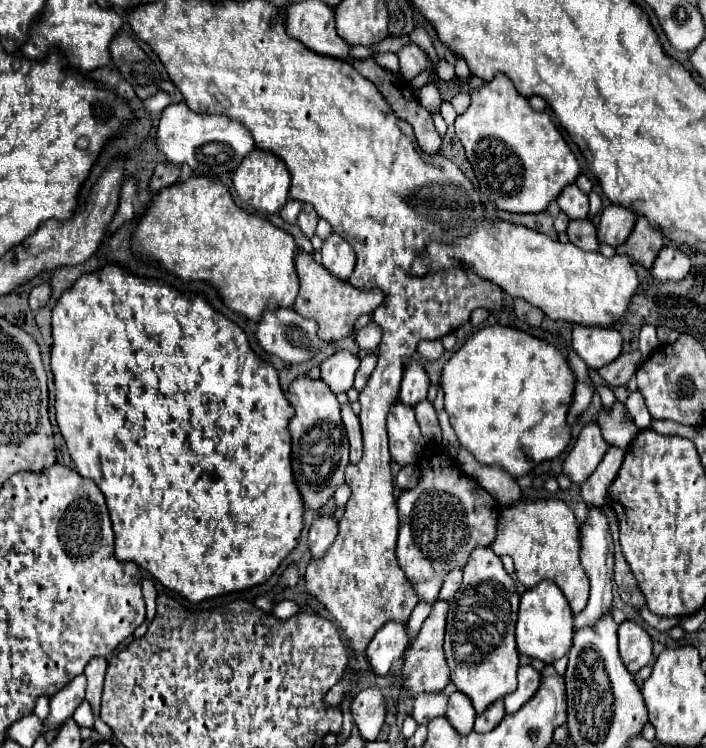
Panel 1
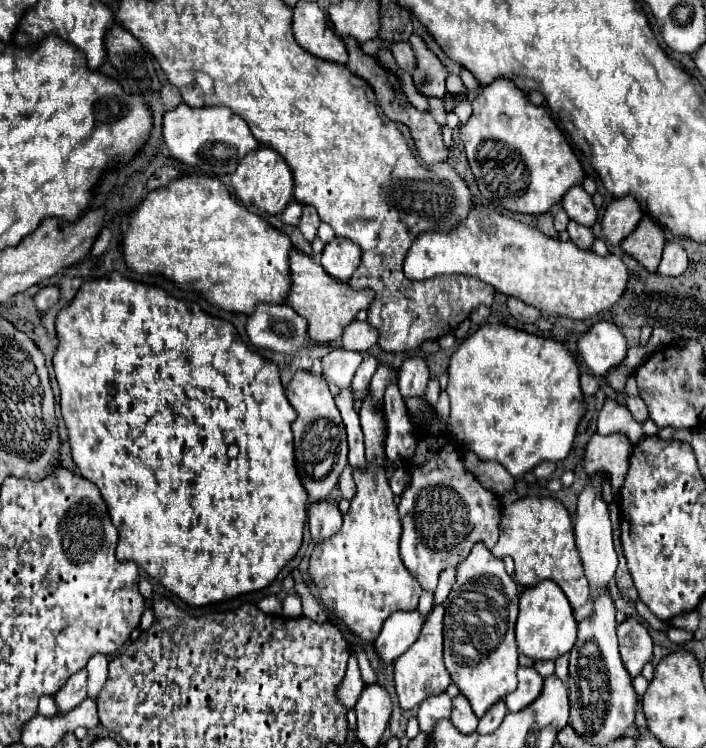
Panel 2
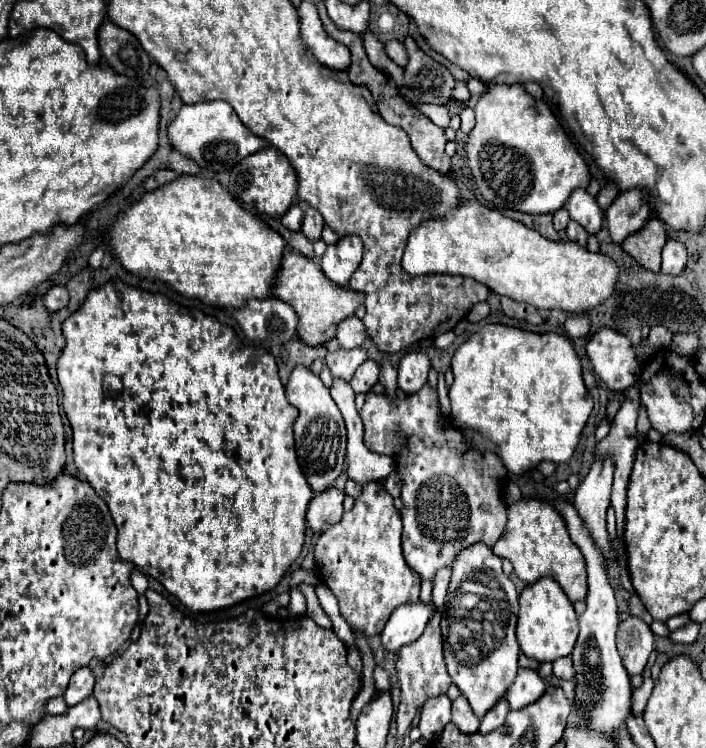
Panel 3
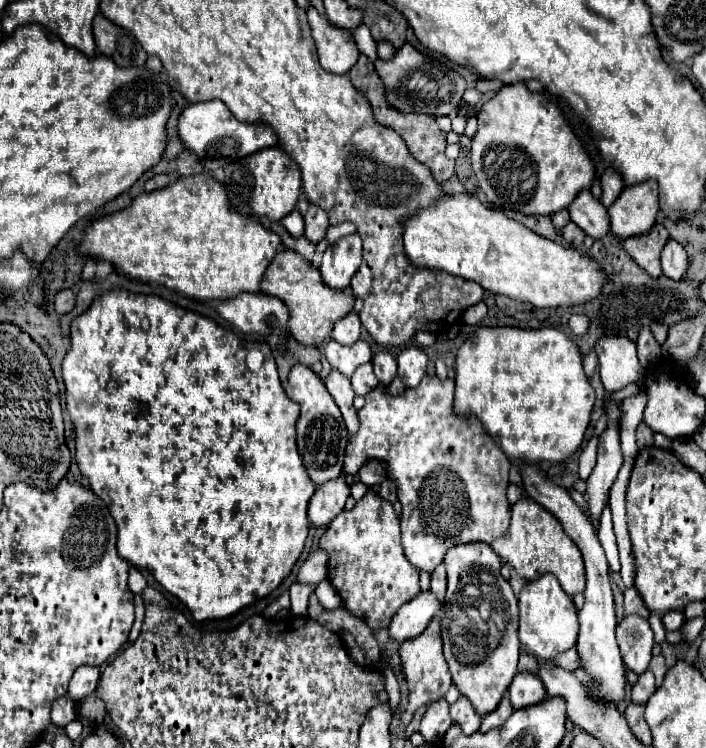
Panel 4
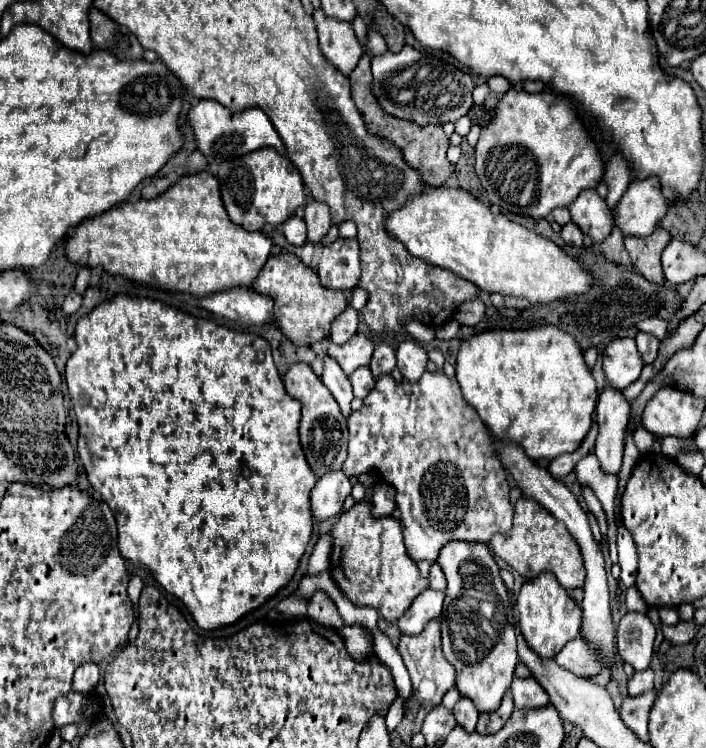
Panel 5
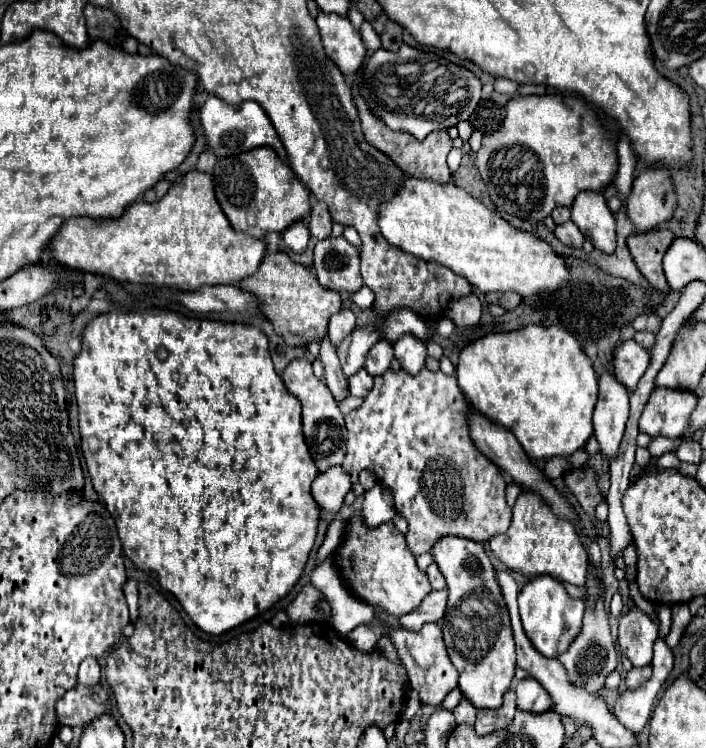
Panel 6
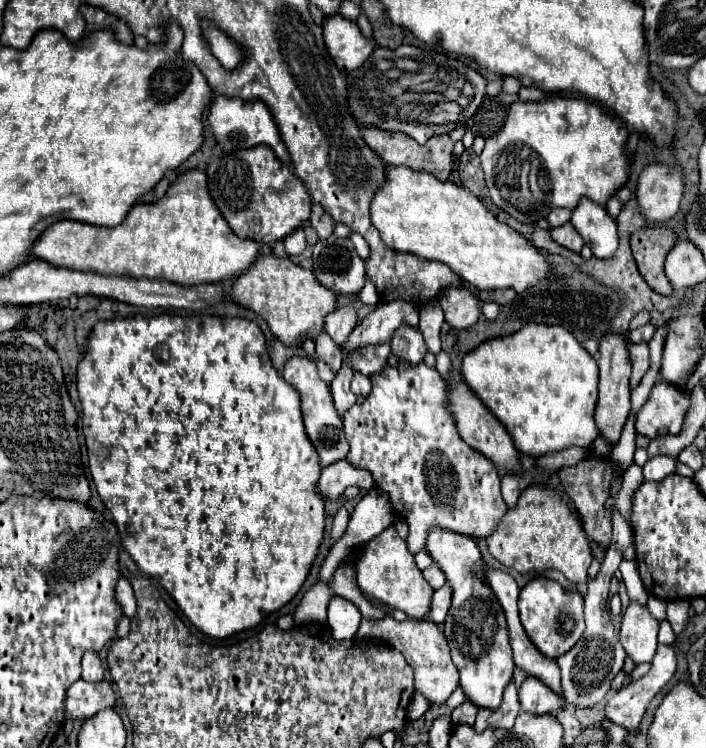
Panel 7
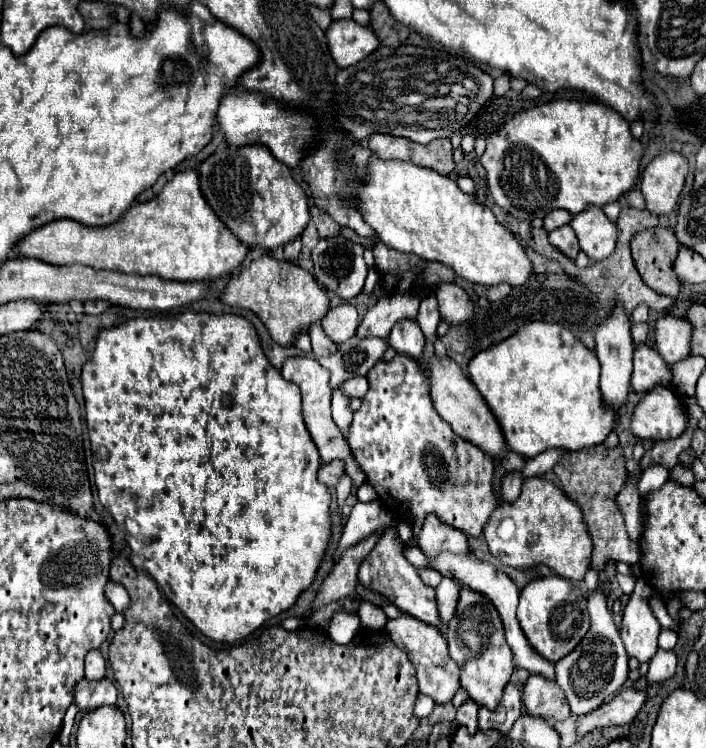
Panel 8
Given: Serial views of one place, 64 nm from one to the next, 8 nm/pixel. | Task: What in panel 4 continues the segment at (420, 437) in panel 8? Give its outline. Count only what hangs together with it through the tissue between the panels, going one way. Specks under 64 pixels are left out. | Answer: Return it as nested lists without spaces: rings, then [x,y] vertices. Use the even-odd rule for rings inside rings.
[[[426,374],[416,388],[406,388],[400,396],[388,394],[388,386],[380,382],[368,392],[366,404],[356,416],[360,428],[348,440],[344,472],[358,474],[370,460],[382,460],[386,464],[386,476],[398,486],[398,500],[402,504],[402,546],[410,564],[418,570],[432,572],[436,564],[444,562],[444,552],[452,548],[452,544],[490,544],[496,536],[502,536],[508,530],[510,502],[506,498],[506,488],[510,462],[474,414],[464,416],[454,410],[454,380],[440,380],[438,376]]]

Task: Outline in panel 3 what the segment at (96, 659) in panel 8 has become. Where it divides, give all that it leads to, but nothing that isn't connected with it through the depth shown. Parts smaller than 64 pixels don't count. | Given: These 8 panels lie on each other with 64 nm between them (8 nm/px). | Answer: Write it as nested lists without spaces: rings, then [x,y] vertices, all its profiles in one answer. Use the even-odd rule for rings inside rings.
[[[84,666],[80,670],[76,670],[72,674],[72,680],[64,692],[64,700],[68,706],[76,706],[78,702],[82,702],[84,698],[88,698],[92,694],[92,688],[94,688],[94,682],[96,682],[96,676],[92,672],[92,668]]]

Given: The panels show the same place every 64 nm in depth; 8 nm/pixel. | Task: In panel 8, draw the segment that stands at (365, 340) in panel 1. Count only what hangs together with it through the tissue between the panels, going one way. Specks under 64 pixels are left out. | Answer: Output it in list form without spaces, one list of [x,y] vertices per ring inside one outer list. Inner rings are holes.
[[[342,304],[334,310],[330,310],[324,318],[322,318],[322,328],[328,334],[328,338],[336,344],[350,340],[356,334],[358,328],[358,312],[354,306],[350,304]]]

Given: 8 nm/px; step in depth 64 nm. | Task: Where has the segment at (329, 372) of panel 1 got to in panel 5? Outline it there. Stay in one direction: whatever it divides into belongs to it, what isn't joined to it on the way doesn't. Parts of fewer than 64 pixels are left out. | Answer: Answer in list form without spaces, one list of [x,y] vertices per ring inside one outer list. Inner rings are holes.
[[[356,334],[356,336],[352,336],[352,340],[348,340],[340,346],[336,346],[336,344],[328,346],[328,354],[340,364],[348,376],[356,368],[368,364],[372,350],[374,350],[374,342],[372,342],[372,338],[368,338],[364,334]]]

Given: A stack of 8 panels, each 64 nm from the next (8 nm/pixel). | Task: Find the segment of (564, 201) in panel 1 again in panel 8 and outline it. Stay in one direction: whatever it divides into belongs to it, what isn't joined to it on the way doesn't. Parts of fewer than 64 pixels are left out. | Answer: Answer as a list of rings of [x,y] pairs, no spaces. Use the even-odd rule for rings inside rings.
[[[592,206],[576,214],[570,224],[578,236],[582,252],[586,252],[592,262],[612,254],[612,248],[616,246],[616,226],[604,216],[602,208]]]

